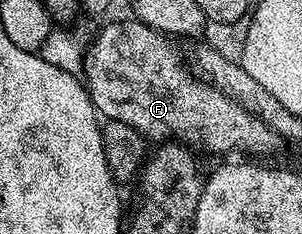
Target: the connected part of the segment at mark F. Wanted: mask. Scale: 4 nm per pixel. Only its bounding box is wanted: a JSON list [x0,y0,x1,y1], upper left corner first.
[84,19,280,159]

